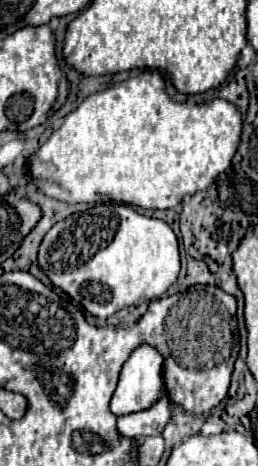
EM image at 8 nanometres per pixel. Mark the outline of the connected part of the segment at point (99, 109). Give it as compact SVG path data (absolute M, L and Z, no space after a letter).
M150 70L132 76L114 88L88 96L66 116L64 124L48 138L48 142L30 156L28 172L38 180L38 188L46 196L62 202L92 202L94 196L106 196L108 200L144 210L166 210L178 206L184 196L210 188L218 174L230 166L240 146L242 122L238 106L228 100L217 98L198 106L186 106L184 102L172 100L166 92L164 76Z

